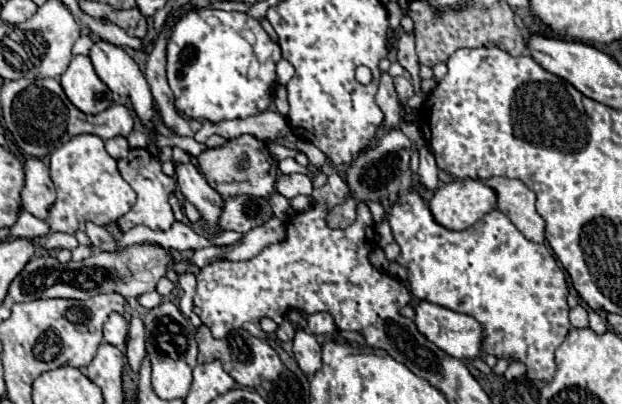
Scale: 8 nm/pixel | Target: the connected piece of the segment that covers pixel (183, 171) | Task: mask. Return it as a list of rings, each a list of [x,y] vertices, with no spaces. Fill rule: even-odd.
[[[177,162],[175,164],[175,174],[177,174],[177,184],[179,184],[179,190],[183,192],[183,196],[201,212],[207,232],[211,236],[219,234],[217,220],[219,220],[221,206],[223,206],[221,194],[215,192],[207,184],[203,174],[191,162],[187,162],[187,164]]]

